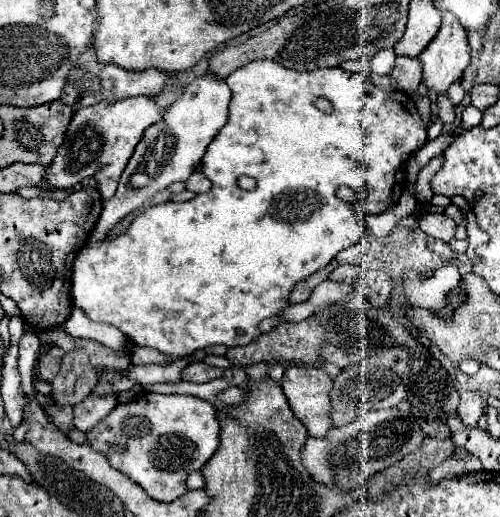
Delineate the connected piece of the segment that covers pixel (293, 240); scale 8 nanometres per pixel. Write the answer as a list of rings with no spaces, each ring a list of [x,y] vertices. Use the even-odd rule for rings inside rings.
[[[254,60],[252,64],[246,64],[238,70],[234,70],[226,78],[226,84],[232,90],[232,98],[230,98],[230,106],[228,106],[230,116],[228,116],[228,122],[224,124],[224,128],[212,140],[212,144],[208,144],[208,150],[206,150],[204,162],[202,162],[202,172],[212,182],[210,192],[196,194],[188,202],[166,202],[166,204],[150,206],[134,218],[134,222],[130,224],[130,228],[124,234],[120,234],[114,240],[100,242],[88,250],[82,250],[74,260],[74,266],[72,266],[74,304],[80,310],[84,310],[84,314],[90,320],[116,326],[128,338],[128,342],[132,342],[134,346],[146,346],[146,348],[154,348],[162,354],[180,356],[180,354],[176,354],[176,350],[192,350],[194,352],[194,350],[202,350],[202,348],[214,346],[214,344],[244,346],[244,344],[254,342],[260,336],[260,328],[258,328],[260,322],[266,318],[278,316],[282,310],[286,310],[290,306],[290,292],[300,280],[312,276],[316,270],[324,268],[338,252],[346,250],[348,246],[352,246],[354,242],[364,238],[366,226],[358,216],[360,210],[364,214],[378,214],[400,200],[400,196],[406,188],[404,162],[416,150],[420,150],[428,140],[426,126],[422,124],[422,120],[418,116],[418,110],[416,110],[412,96],[408,96],[404,92],[386,92],[386,90],[374,86],[366,76],[344,72],[342,68],[296,72],[296,70],[290,70],[290,68],[276,64],[274,60]],[[316,98],[330,100],[332,112],[330,114],[320,112],[314,106]],[[238,176],[252,176],[256,180],[256,188],[252,192],[238,188],[238,184],[236,184]],[[338,186],[354,188],[358,192],[360,202],[352,206],[352,204],[338,200],[334,196]]]

